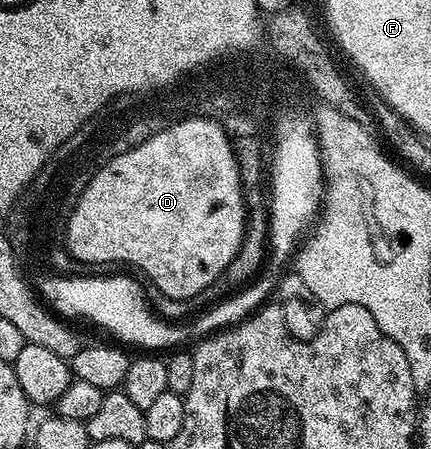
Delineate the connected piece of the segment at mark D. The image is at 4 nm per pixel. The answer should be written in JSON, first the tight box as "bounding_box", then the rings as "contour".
{"bounding_box":[64,116,246,298],"contour":[[[184,116],[172,123],[156,135],[150,136],[145,142],[118,155],[105,163],[103,167],[97,170],[96,174],[85,185],[72,207],[68,216],[67,230],[64,231],[64,241],[69,253],[83,264],[89,262],[129,262],[132,266],[137,266],[162,293],[168,298],[192,298],[203,295],[207,286],[213,285],[216,279],[223,275],[224,269],[227,268],[234,260],[238,248],[244,239],[244,219],[246,217],[246,207],[244,205],[244,185],[240,183],[240,169],[236,152],[232,148],[232,140],[229,131],[219,121],[211,117]]]}

